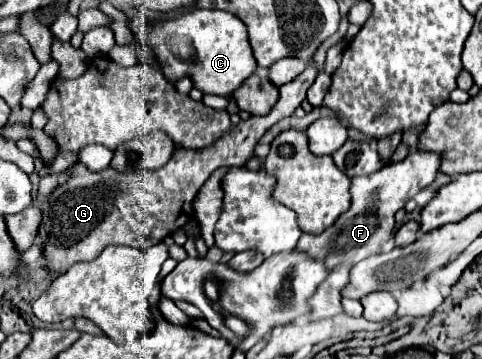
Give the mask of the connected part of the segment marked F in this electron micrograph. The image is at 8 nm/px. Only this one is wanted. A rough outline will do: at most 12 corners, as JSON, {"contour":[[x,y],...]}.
{"contour":[[440,154],[352,178],[352,206],[296,250],[328,270],[378,252]]}

